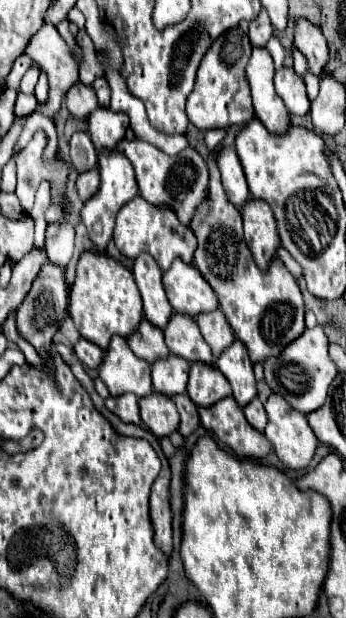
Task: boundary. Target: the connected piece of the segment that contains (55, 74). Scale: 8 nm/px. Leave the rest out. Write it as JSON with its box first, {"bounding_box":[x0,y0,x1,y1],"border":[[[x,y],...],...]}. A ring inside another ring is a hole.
{"bounding_box":[25,23,79,117],"border":[[[45,23],[41,31],[31,39],[25,53],[33,57],[49,77],[49,103],[45,107],[39,107],[39,111],[47,117],[55,117],[65,91],[79,81],[77,65],[69,55],[67,43],[53,23]]]}

